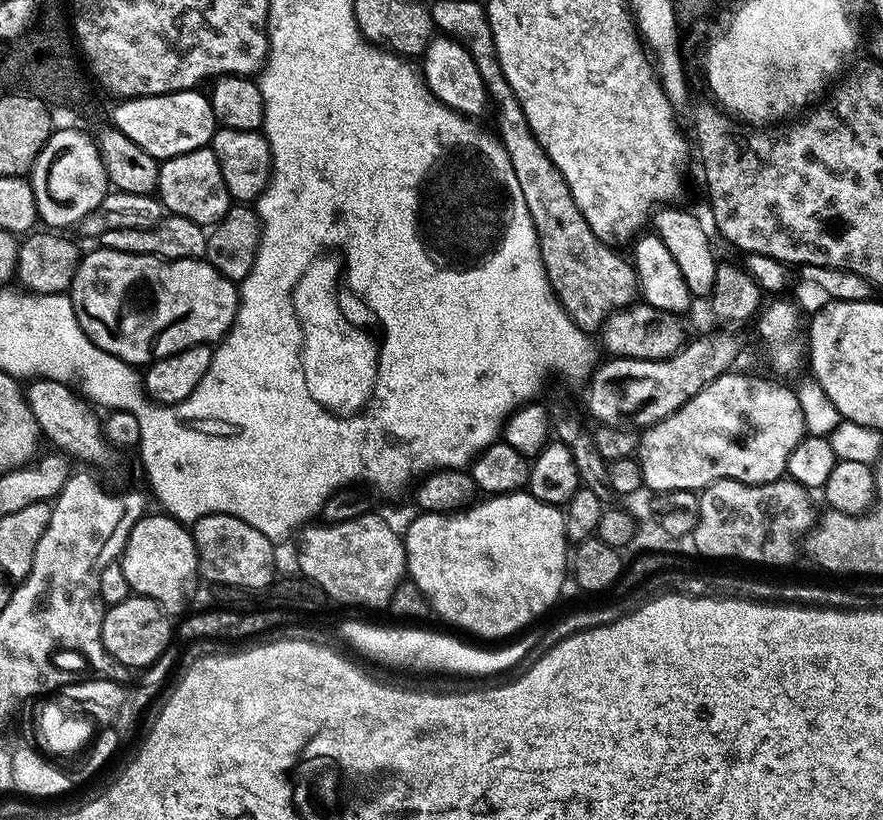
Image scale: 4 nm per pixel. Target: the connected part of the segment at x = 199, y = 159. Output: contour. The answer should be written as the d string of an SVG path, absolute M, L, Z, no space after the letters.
M211 147L190 150L190 154L178 154L163 161L160 164L155 195L171 215L190 218L190 222L205 226L218 223L234 203L222 178L218 158L212 153Z

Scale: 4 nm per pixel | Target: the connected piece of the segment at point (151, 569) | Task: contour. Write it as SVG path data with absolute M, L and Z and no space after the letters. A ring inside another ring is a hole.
M145 514L132 527L118 562L126 574L129 589L135 595L150 598L169 614L183 613L189 607L188 599L196 588L200 570L192 534L181 521L173 520L167 514L152 515Z

